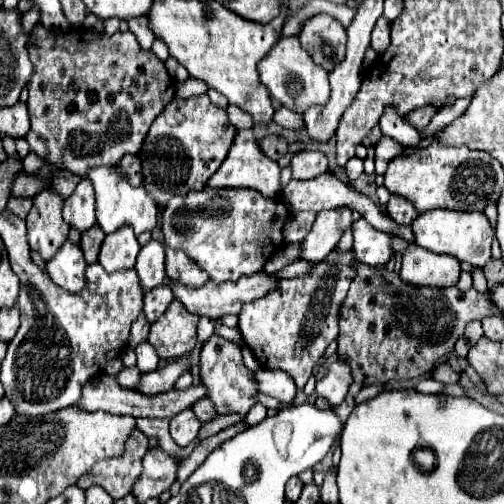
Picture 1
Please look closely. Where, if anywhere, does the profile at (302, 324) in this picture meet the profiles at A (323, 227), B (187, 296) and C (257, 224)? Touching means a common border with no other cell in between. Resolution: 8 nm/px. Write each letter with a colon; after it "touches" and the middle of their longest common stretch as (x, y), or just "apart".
A: touches (326, 256)
B: touches (260, 297)
C: apart

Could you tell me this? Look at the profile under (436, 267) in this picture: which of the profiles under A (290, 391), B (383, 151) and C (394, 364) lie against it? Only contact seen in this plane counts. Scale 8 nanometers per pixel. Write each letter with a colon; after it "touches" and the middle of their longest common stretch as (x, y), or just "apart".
A: apart
B: apart
C: touches (424, 285)

